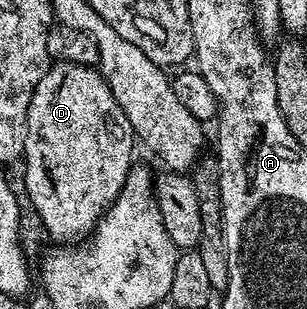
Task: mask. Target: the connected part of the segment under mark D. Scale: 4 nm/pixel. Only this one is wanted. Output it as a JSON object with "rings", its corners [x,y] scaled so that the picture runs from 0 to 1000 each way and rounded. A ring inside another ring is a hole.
{"rings":[[[238,194],[163,204],[140,252],[127,252],[127,278],[114,278],[88,343],[75,495],[81,621],[134,709],[130,735],[150,754],[160,748],[186,783],[274,780],[401,615],[401,589],[440,528],[433,466],[440,443],[427,395],[414,395],[414,369],[401,369],[388,330],[375,330],[375,304],[362,304],[313,217],[287,220]]]}

